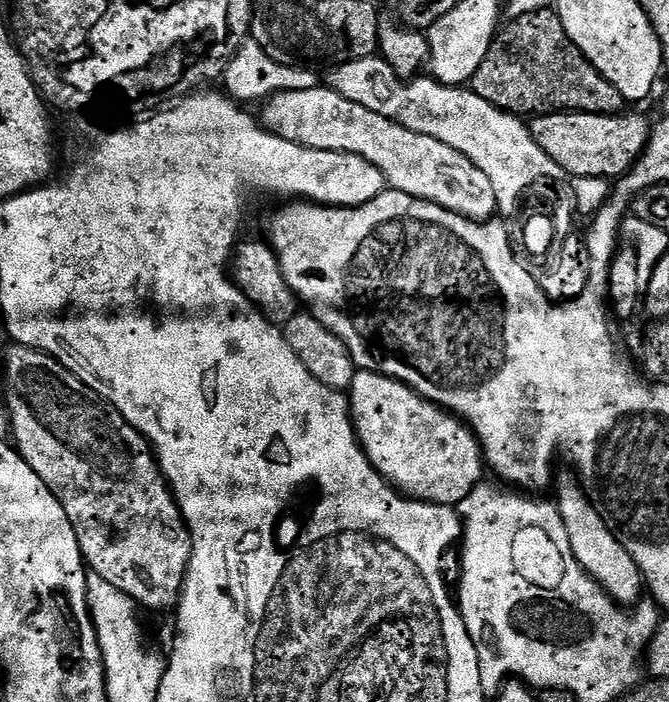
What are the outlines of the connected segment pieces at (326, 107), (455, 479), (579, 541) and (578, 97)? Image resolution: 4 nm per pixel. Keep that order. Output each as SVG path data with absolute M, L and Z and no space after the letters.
M319 86L297 92L274 93L263 101L262 107L264 107L263 127L275 136L301 144L304 148L349 152L360 156L378 170L382 170L389 189L405 192L419 200L432 200L438 206L465 216L467 220L488 222L497 215L494 186L490 186L490 178L486 178L486 174L482 174L482 170L478 170L478 166L474 166L470 158L426 134L414 134L414 130L406 130L390 118L382 118L382 114L374 114L374 110L366 110L366 106L358 102L350 102L350 98L342 98L342 94L338 94L333 88Z
M357 371L350 389L350 411L352 425L356 428L356 436L360 439L360 447L368 455L368 461L397 492L414 500L423 500L425 504L459 506L466 494L481 483L483 476L480 475L486 472L486 465L480 442L472 429L440 405L419 396L401 380L377 372Z
M575 479L564 480L560 484L560 500L558 499L558 507L560 516L564 519L566 526L566 534L570 534L570 550L574 550L574 558L584 567L585 572L598 581L604 587L605 592L621 606L635 606L640 603L646 592L644 576L640 573L638 562L634 562L634 558L626 550L626 546L622 546L622 542L618 542L615 534L606 526L606 522L602 522L602 518L598 514L598 510L588 501L588 495L584 493L583 487Z
M543 8L537 12L531 12L525 16L517 16L511 21L512 25L508 29L501 31L496 36L492 45L489 47L489 53L483 58L481 65L476 73L473 74L470 81L471 91L478 94L478 98L486 98L486 102L490 102L495 108L502 109L503 112L521 118L535 118L538 116L548 116L552 112L589 112L590 114L602 114L603 116L618 116L625 111L626 102L622 98L622 94L618 94L618 90L614 90L614 86L610 86L610 82L606 82L606 78L602 78L602 74L598 70L594 70L592 63L585 58L582 50L578 50L578 46L574 46L574 42L570 42L570 34L566 34L566 26L562 26L562 18L552 8Z

